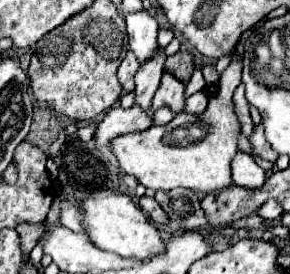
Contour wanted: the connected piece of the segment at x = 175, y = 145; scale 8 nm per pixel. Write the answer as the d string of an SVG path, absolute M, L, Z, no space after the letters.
M233 54L231 64L225 68L217 84L217 94L209 98L205 112L179 112L169 124L151 126L145 132L127 134L113 140L111 150L117 156L121 170L125 174L133 174L145 188L151 190L171 190L183 186L195 192L211 194L229 188L233 184L231 160L239 152L237 142L241 136L241 122L233 104L233 92L239 82L241 60Z

